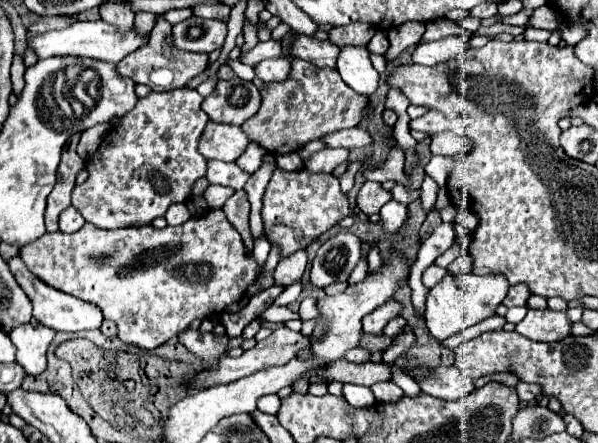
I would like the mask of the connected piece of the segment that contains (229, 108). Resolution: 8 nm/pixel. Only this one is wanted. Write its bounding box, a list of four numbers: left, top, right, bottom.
[202,77,260,125]

